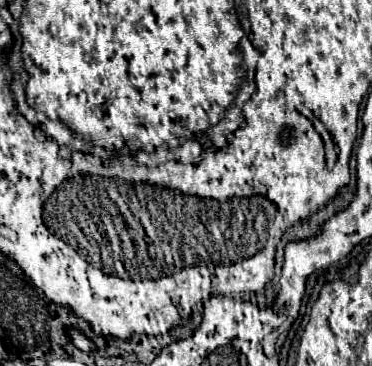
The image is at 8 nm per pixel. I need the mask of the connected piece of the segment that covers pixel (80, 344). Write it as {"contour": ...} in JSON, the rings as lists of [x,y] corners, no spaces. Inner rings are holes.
{"contour":[[[69,328],[69,338],[79,350],[95,350],[95,344],[89,338],[85,338],[81,332],[77,332],[75,328]]]}

